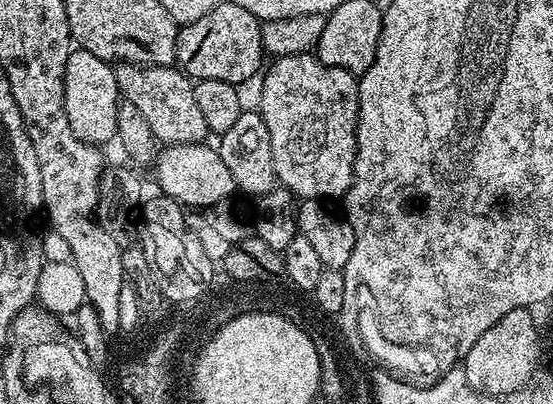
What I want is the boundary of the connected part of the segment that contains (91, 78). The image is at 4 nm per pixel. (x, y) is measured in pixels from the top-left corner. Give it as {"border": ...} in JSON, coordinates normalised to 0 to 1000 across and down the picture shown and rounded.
{"border":[[[134,116],[121,144],[114,183],[114,262],[121,272],[121,302],[136,327],[136,342],[159,356],[190,361],[212,334],[212,183],[206,161],[186,144],[172,144],[157,121]]]}

